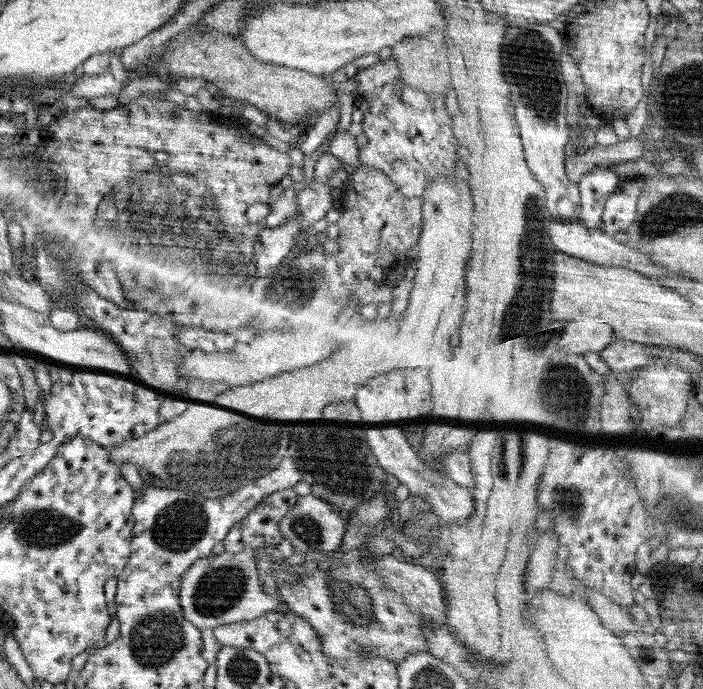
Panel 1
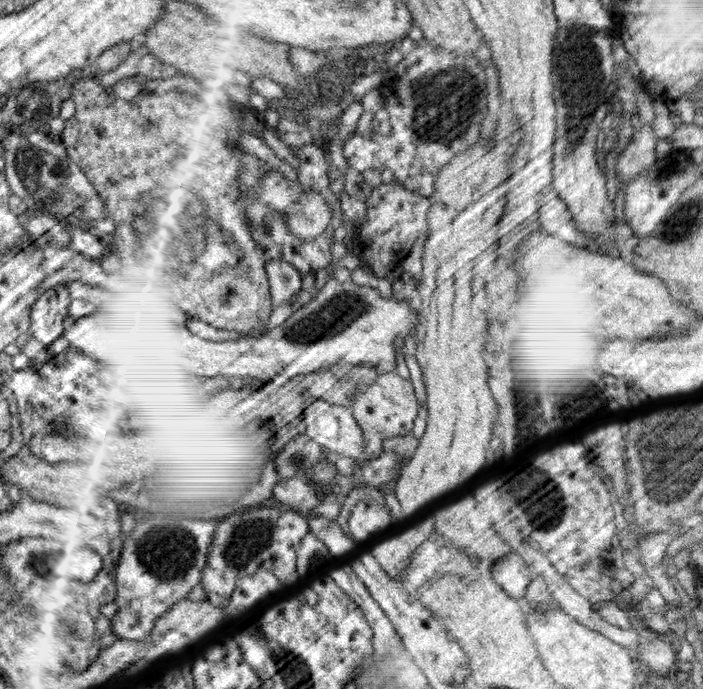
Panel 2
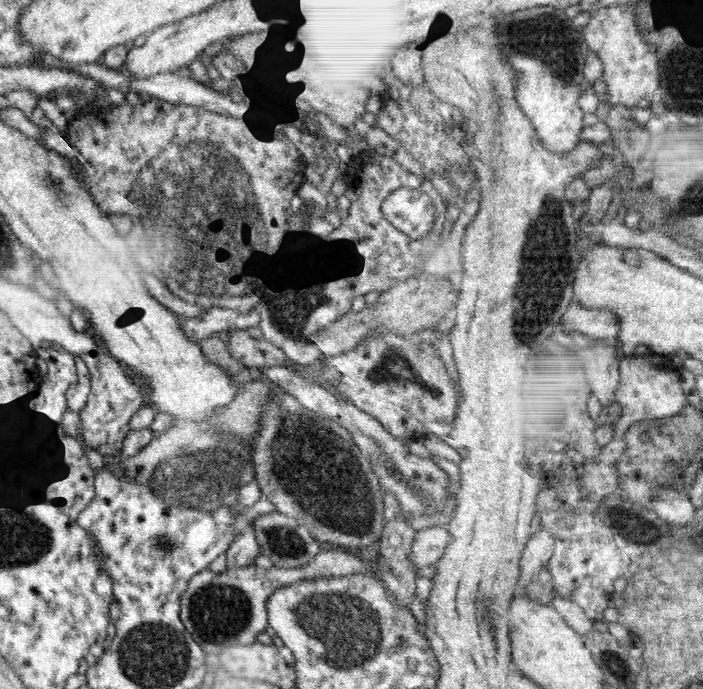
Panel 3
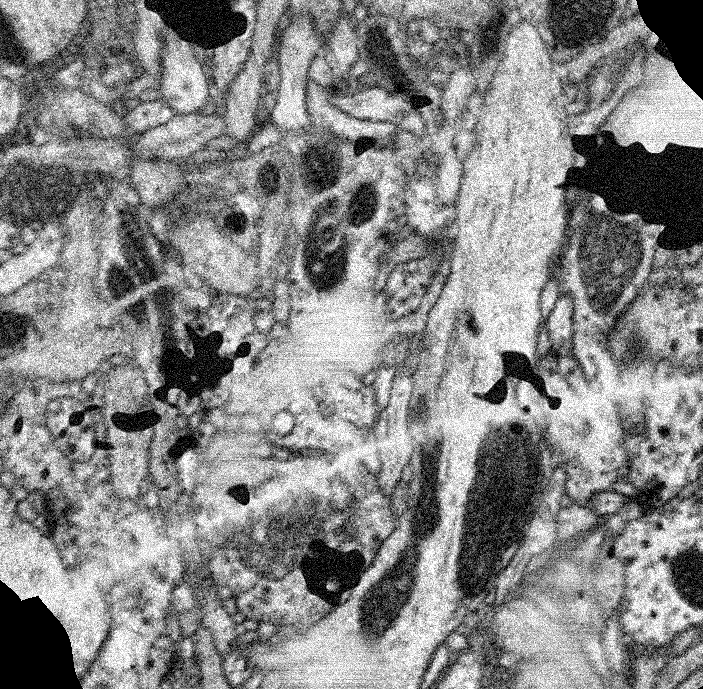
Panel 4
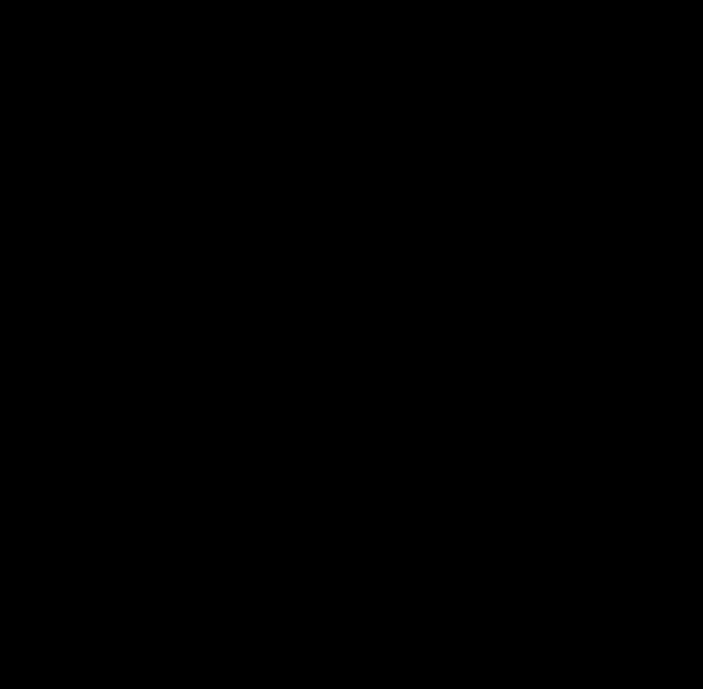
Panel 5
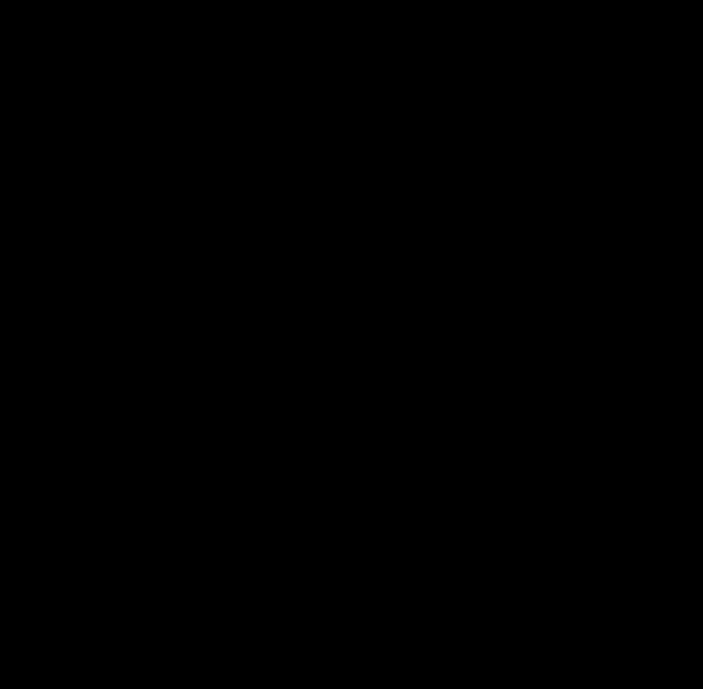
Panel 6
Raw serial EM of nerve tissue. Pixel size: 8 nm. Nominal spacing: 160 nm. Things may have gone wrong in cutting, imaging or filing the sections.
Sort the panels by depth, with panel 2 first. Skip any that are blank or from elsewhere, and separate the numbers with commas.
2, 1, 3, 4

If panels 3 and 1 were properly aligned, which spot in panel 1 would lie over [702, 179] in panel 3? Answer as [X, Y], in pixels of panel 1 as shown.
[681, 200]

